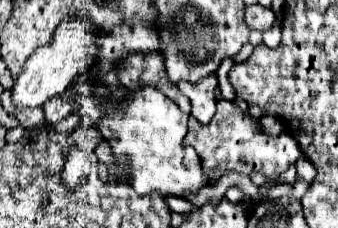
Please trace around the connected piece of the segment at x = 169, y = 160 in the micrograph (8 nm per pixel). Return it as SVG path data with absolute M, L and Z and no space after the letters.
M144 87L138 93L130 93L132 99L128 99L128 107L122 113L116 115L108 115L98 123L98 129L102 133L104 139L108 139L108 143L112 145L114 157L118 161L118 179L124 179L122 175L122 167L126 165L128 157L130 157L130 165L132 165L132 187L136 189L138 195L150 195L152 191L162 193L162 195L178 195L182 197L186 191L200 191L204 185L208 185L208 177L200 165L200 157L196 155L196 151L190 145L184 145L184 135L186 135L186 123L188 123L188 115L184 115L180 111L180 107L166 95L162 95L160 91L156 91L154 87Z

